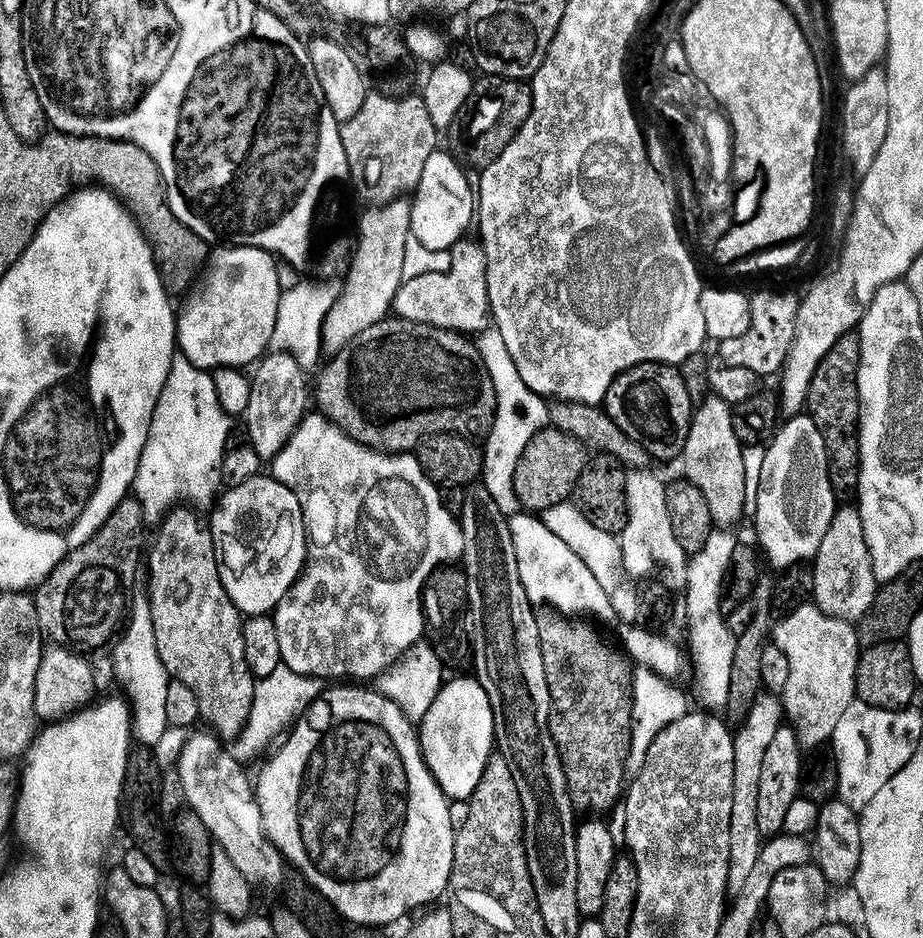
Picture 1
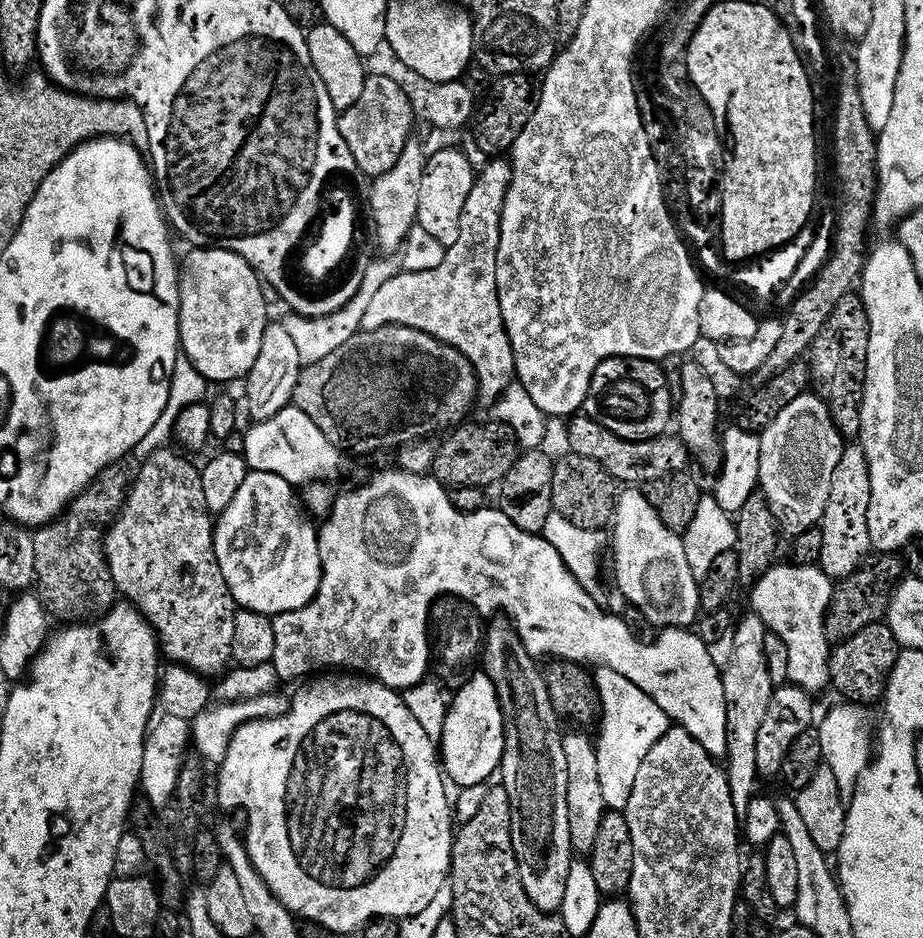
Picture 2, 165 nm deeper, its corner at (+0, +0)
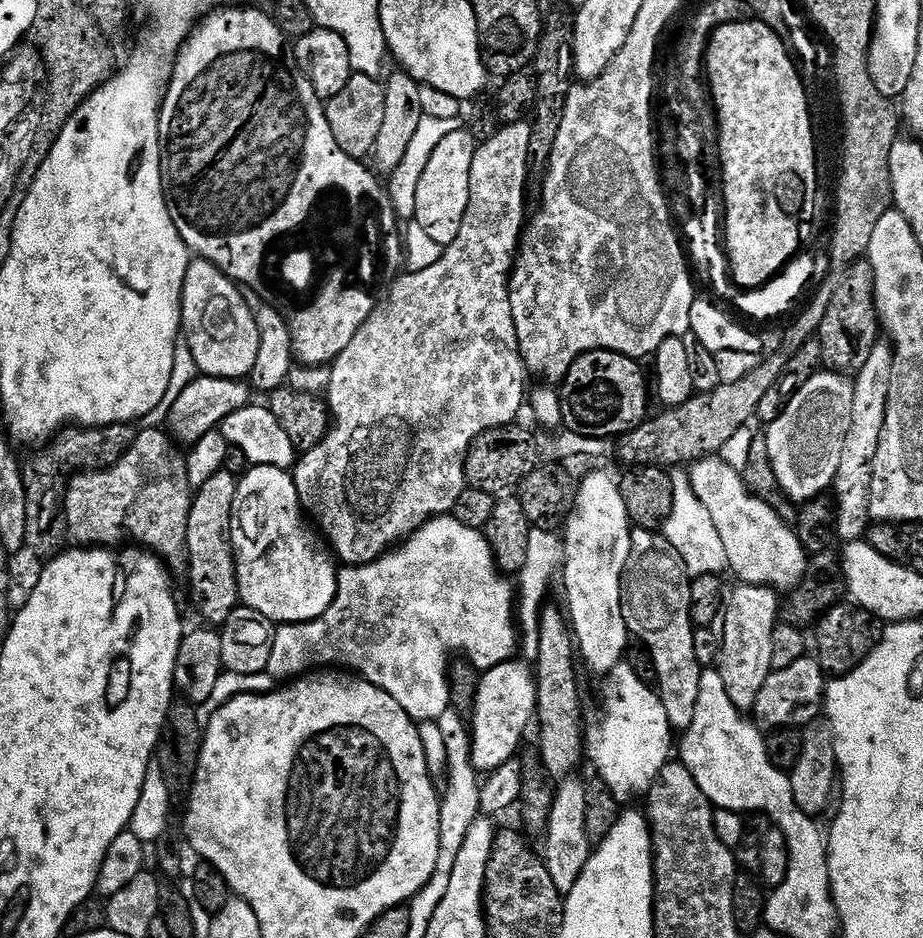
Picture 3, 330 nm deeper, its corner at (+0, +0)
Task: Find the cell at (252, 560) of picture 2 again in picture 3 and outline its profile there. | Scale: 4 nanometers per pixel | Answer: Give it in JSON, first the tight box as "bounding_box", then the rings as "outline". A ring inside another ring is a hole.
{"bounding_box":[231,464,333,626],"outline":[[[265,464],[247,470],[238,480],[238,507],[231,530],[239,599],[248,603],[255,615],[268,622],[273,620],[276,626],[310,622],[332,599],[333,559],[329,545],[308,529],[309,521],[291,471]]]}

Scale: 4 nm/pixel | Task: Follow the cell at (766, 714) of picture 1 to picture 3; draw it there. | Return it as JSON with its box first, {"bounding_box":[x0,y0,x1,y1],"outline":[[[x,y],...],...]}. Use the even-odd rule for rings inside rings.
{"bounding_box":[718,585,780,714],"outline":[[[737,585],[736,590],[727,597],[720,623],[723,630],[720,634],[718,654],[724,658],[724,677],[722,686],[726,686],[726,694],[741,714],[751,713],[752,707],[758,702],[758,693],[762,691],[766,678],[774,670],[772,655],[774,654],[773,630],[778,623],[780,596],[779,593],[764,585]]]}

